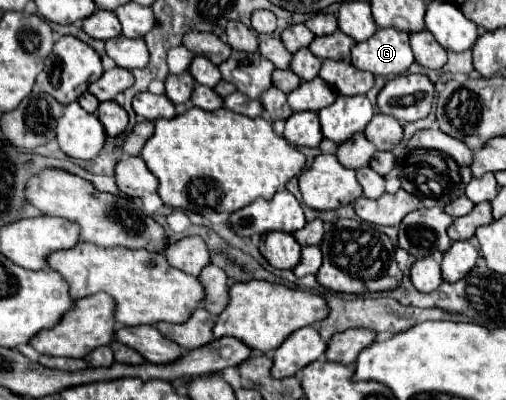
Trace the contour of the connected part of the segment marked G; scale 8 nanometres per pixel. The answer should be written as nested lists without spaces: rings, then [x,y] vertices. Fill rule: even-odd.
[[[394,27],[378,29],[368,41],[356,43],[350,59],[354,67],[372,75],[402,75],[414,63],[408,33]]]

